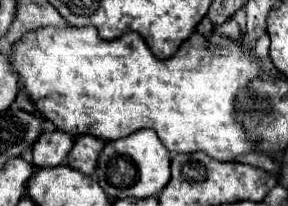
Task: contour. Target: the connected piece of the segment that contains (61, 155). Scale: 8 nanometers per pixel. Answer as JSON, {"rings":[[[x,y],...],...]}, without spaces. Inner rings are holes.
{"rings":[[[46,131],[36,141],[36,147],[32,147],[32,163],[36,163],[36,167],[60,165],[68,157],[72,143],[74,141],[66,131]]]}

